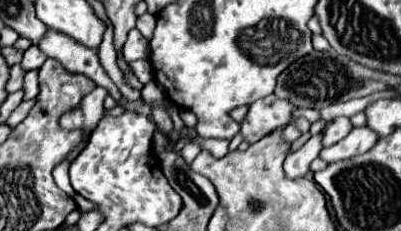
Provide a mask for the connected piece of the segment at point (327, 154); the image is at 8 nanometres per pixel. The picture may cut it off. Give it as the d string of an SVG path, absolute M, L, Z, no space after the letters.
M356 127L352 129L342 141L338 141L332 147L324 147L320 157L326 163L334 163L334 161L344 161L350 159L354 155L366 153L370 147L374 147L378 141L378 135L370 129L370 127Z

